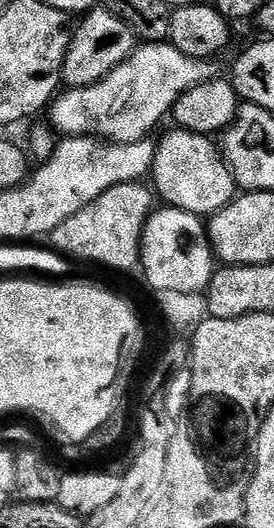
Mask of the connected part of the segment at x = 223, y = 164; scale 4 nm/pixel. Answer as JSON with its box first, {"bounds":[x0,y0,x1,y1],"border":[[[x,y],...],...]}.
{"bounds":[150,129,236,217],"border":[[[172,129],[169,135],[158,139],[150,183],[155,194],[159,198],[161,195],[167,206],[201,217],[211,217],[236,198],[236,178],[232,176],[221,148],[212,143],[215,142],[207,135],[195,135],[179,129]]]}

